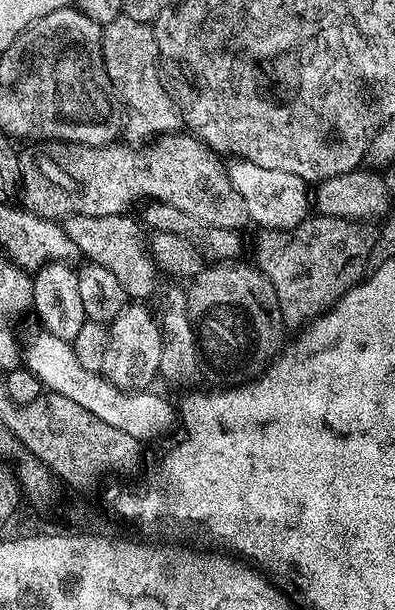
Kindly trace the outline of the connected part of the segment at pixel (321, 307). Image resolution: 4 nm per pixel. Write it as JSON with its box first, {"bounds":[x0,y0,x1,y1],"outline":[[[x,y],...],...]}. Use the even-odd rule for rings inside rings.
{"bounds":[257,214,373,325],"outline":[[[311,214],[296,228],[258,233],[257,267],[269,282],[273,282],[273,290],[277,290],[284,325],[310,324],[324,312],[330,312],[349,289],[364,279],[367,263],[373,260],[373,248],[369,240],[367,244],[367,232],[363,228],[366,227],[354,220]]]}

